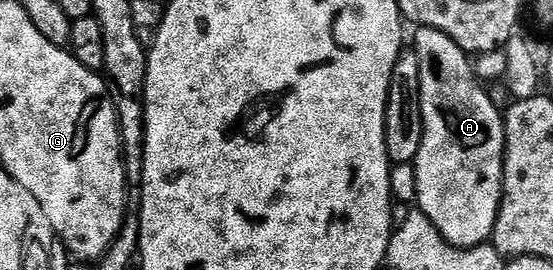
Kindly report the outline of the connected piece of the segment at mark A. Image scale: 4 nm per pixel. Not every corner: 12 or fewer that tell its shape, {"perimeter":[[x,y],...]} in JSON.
{"perimeter":[[415,32],[422,148],[415,201],[474,198],[431,221],[452,246],[491,239],[504,114],[473,59]]}

